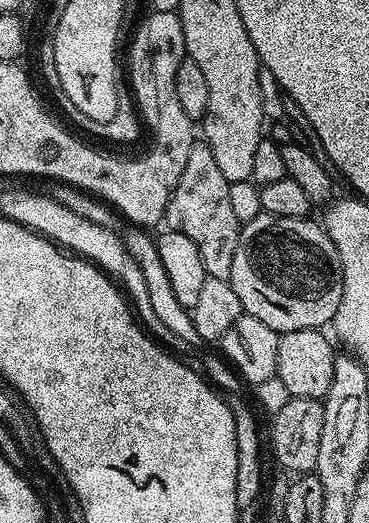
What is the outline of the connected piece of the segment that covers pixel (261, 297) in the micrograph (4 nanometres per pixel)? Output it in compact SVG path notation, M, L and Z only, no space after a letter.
M259 214L252 222L242 223L237 240L237 250L233 252L233 268L231 269L230 283L233 292L237 292L237 300L241 300L244 311L251 314L261 324L273 328L277 332L289 330L313 330L323 328L334 319L337 308L341 304L341 292L343 291L343 270L339 267L339 253L333 244L333 240L327 235L326 229L318 221L311 222L307 218L278 218L276 214Z

